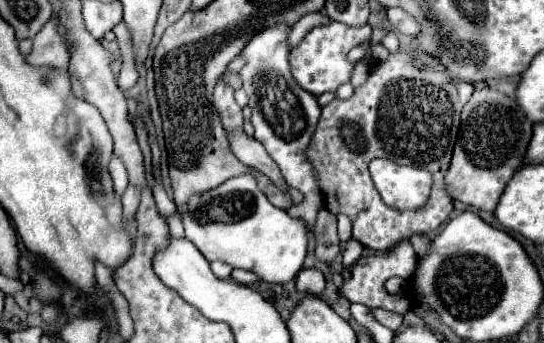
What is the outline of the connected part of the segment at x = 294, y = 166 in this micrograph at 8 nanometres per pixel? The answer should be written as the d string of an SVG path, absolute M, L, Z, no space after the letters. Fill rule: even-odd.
M275 23L275 25L267 27L265 31L257 33L247 43L247 47L241 51L245 65L241 67L239 77L241 77L243 89L249 97L247 105L251 107L251 113L253 113L251 123L255 127L255 139L265 145L271 159L279 165L287 185L293 189L299 189L305 195L303 203L287 209L287 213L305 219L308 223L308 229L312 233L317 211L323 207L323 195L321 195L317 181L313 177L311 163L305 157L305 149L307 149L309 139L315 131L317 119L321 115L321 107L317 103L317 97L311 95L309 91L303 91L291 75L289 31L291 31L291 25Z

